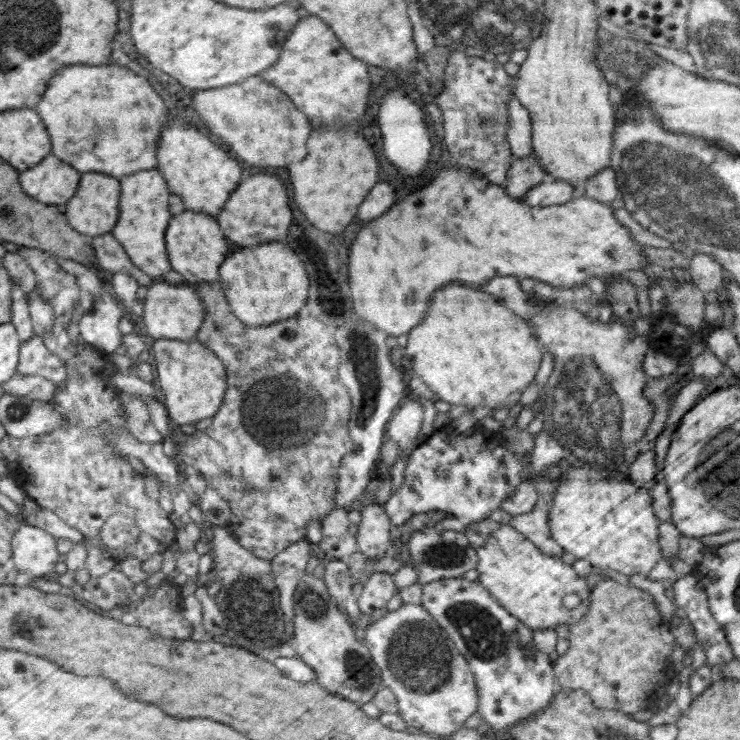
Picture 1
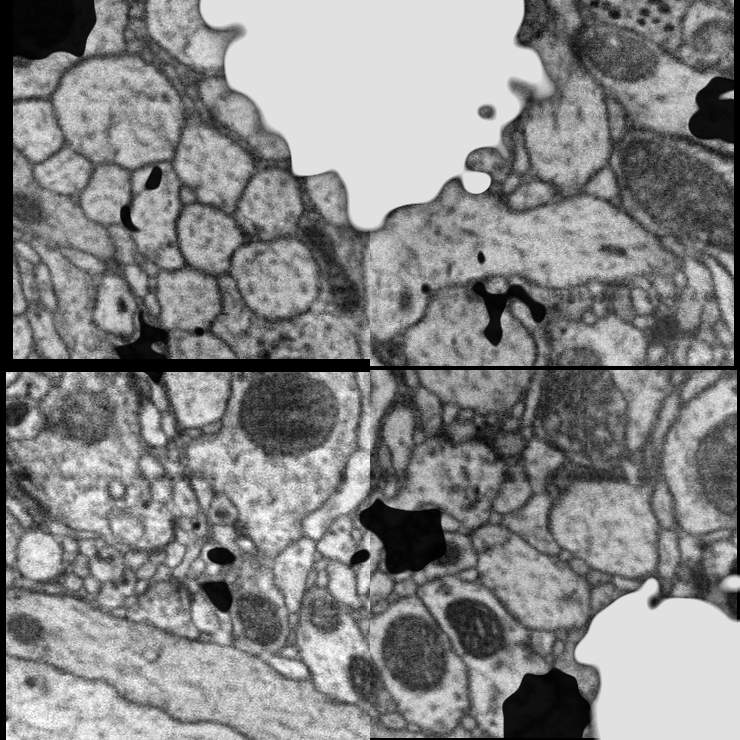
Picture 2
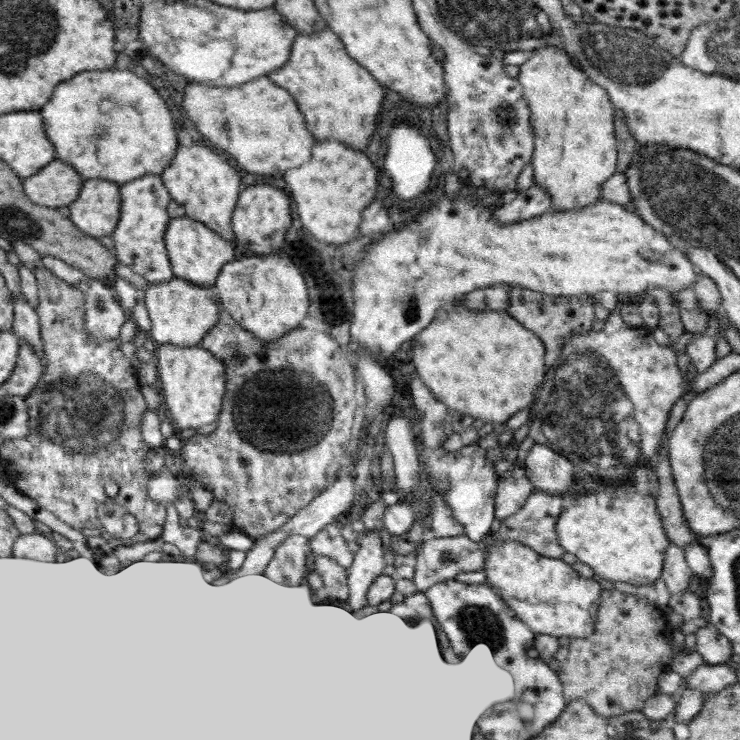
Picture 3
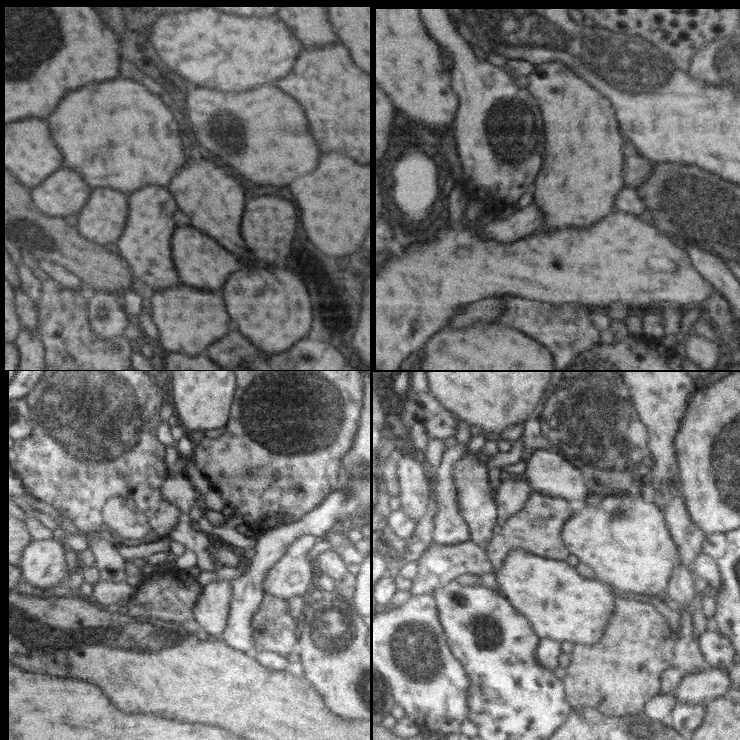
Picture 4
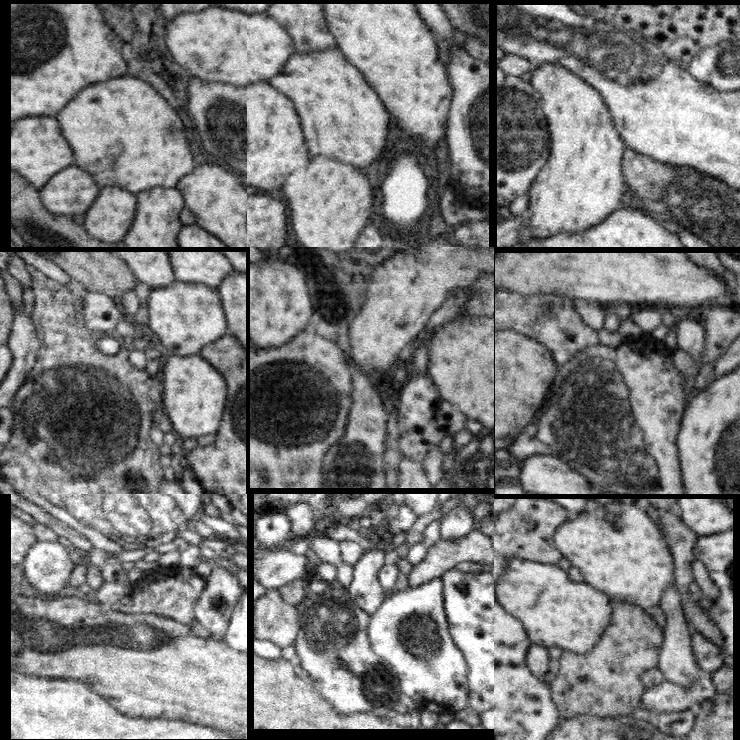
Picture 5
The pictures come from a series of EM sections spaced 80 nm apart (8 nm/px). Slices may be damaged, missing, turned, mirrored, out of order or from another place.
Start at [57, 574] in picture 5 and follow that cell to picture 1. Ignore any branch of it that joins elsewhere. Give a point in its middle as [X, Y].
[35, 550]

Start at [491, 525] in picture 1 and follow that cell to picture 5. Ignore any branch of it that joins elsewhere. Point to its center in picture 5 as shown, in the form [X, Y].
[567, 614]

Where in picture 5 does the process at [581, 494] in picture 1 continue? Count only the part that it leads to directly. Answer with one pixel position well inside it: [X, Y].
[621, 553]

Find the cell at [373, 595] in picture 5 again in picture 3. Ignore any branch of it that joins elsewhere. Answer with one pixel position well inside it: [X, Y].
[369, 562]

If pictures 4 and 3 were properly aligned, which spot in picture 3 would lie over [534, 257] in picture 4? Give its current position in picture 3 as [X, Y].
[529, 248]

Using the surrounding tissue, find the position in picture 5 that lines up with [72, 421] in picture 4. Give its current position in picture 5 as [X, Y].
[62, 425]

